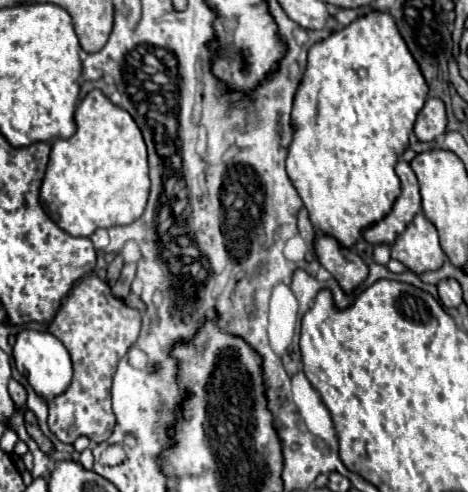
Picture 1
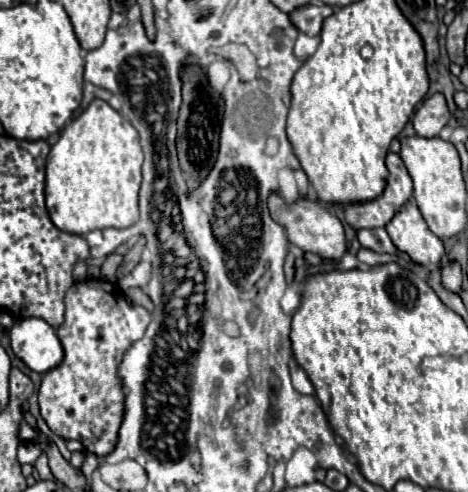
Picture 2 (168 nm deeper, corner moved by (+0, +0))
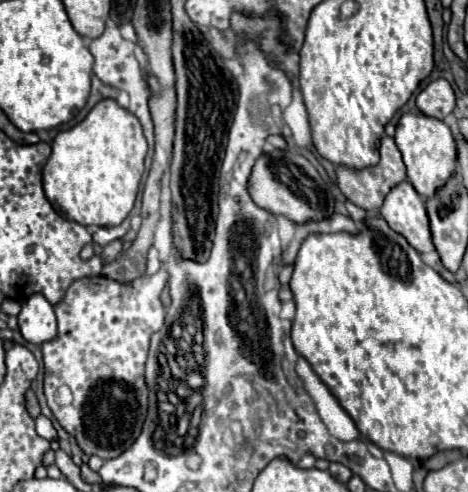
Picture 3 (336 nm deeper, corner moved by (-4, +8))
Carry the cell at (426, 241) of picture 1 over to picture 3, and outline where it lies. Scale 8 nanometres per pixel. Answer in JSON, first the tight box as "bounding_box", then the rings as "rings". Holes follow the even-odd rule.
{"bounding_box":[379,180,433,252],"rings":[[[403,180],[389,190],[385,196],[379,214],[387,220],[387,224],[419,252],[433,252],[431,230],[427,228],[427,210],[423,208],[423,198],[415,192],[415,188]]]}

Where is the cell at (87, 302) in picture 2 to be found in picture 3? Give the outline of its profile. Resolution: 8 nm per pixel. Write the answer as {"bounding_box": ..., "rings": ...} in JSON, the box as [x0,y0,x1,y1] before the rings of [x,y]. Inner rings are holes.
{"bounding_box":[41,268,169,460],"rings":[[[163,268],[153,276],[139,276],[125,284],[107,280],[105,276],[81,278],[75,280],[67,288],[65,298],[53,306],[57,316],[57,336],[41,344],[45,364],[45,398],[53,416],[67,430],[67,434],[75,438],[87,456],[95,454],[103,460],[117,458],[135,442],[143,430],[149,406],[145,362],[151,336],[165,324],[165,308],[161,306],[159,294],[167,284],[167,278],[169,276]],[[61,386],[69,386],[71,390],[73,400],[69,406],[61,406],[55,400],[55,394]]]}

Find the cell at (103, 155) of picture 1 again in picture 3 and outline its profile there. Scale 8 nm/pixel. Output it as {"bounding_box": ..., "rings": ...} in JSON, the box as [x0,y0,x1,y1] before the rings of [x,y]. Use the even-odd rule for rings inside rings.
{"bounding_box":[43,100,147,226],"rings":[[[101,100],[93,106],[83,122],[55,136],[51,144],[51,156],[43,168],[45,196],[55,212],[67,220],[75,220],[83,226],[117,226],[129,216],[135,204],[139,180],[145,170],[145,154],[147,140],[143,136],[139,120],[121,108],[115,100]]]}

